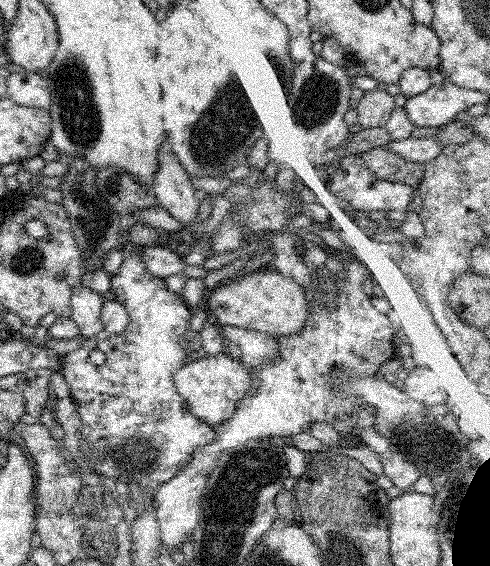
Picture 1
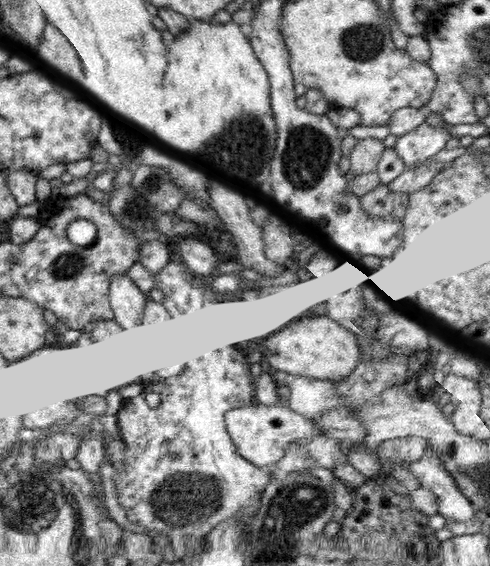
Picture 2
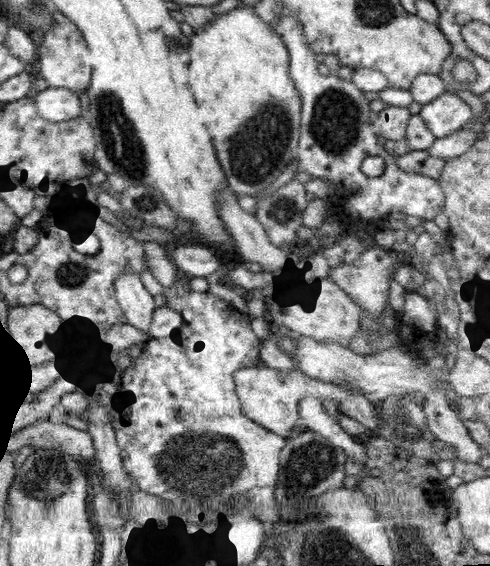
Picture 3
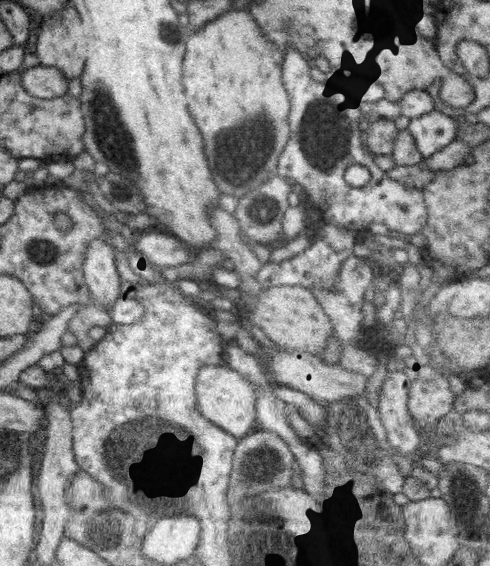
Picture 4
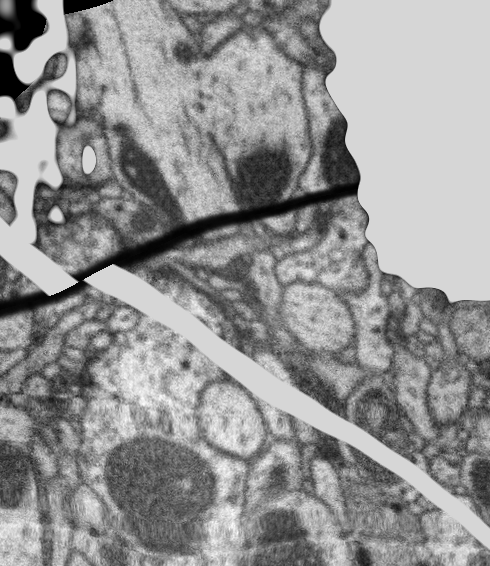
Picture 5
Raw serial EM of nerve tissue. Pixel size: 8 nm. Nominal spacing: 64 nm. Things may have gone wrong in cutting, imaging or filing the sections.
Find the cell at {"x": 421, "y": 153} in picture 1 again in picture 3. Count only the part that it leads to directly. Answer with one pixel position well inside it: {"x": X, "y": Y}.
{"x": 449, "y": 147}

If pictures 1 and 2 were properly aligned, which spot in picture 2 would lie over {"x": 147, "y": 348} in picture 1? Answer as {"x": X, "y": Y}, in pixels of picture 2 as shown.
{"x": 201, "y": 391}

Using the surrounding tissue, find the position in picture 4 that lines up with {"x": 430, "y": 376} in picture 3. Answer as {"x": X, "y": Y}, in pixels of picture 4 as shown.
{"x": 390, "y": 391}

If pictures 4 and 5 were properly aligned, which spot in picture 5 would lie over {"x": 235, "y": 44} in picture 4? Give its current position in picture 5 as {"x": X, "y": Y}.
{"x": 253, "y": 58}

